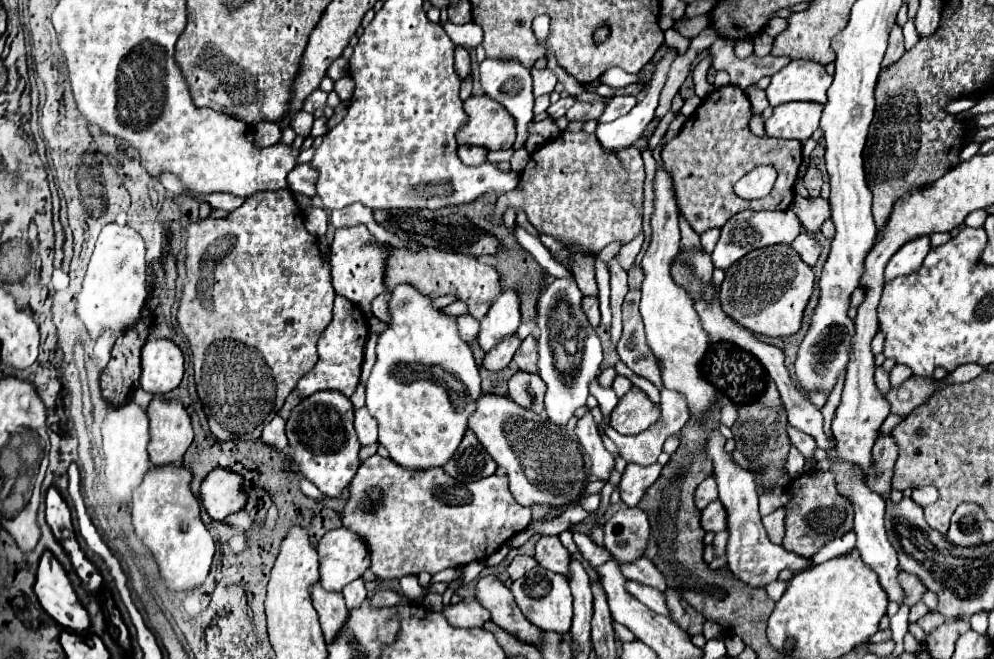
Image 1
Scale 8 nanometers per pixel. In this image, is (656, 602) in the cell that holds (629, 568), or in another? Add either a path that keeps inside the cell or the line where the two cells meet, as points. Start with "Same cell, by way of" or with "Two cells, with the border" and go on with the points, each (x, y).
Two cells, with the border (627, 581), (637, 581), (643, 583), (644, 585), (655, 587), (656, 589), (659, 589), (660, 591), (664, 592)

